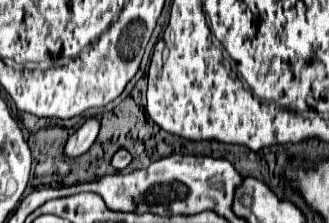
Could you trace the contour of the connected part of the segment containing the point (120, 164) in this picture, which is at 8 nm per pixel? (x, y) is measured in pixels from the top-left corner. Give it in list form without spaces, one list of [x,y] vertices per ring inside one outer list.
[[[119,150],[119,152],[113,156],[111,164],[113,164],[117,170],[123,170],[123,168],[127,168],[127,166],[131,164],[131,160],[133,160],[133,156],[131,156],[127,150]]]

